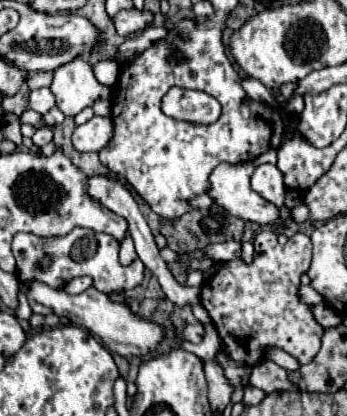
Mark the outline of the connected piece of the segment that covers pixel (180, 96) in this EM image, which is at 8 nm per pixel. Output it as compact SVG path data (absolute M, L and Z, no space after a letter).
M173 86L163 96L161 110L171 118L199 122L199 124L211 124L221 116L221 104L213 96L179 86Z

